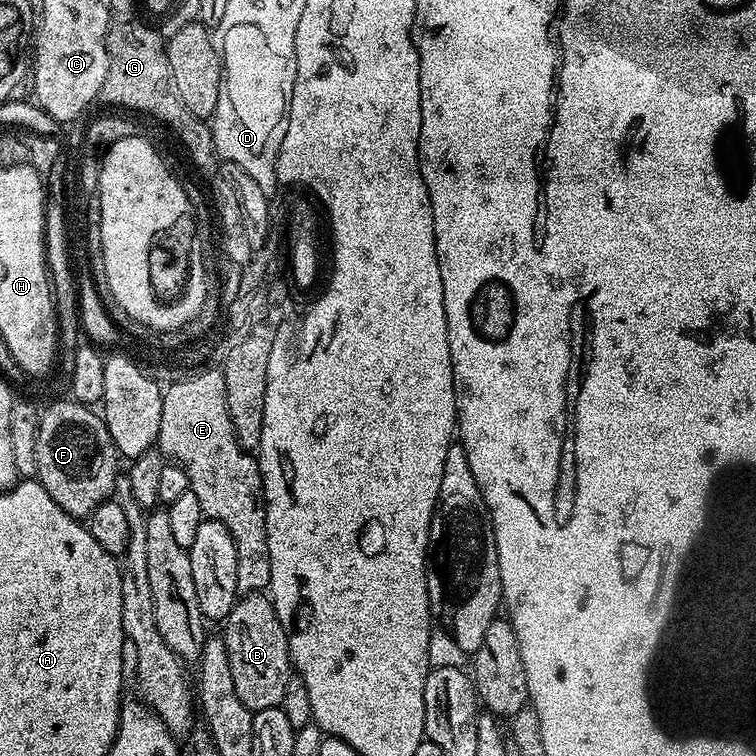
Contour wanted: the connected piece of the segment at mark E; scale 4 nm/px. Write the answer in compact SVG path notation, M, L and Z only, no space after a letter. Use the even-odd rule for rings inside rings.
M211 367L205 376L196 376L177 388L172 388L168 398L162 397L162 426L158 447L169 461L180 464L186 470L188 487L198 498L205 517L222 522L234 537L238 554L238 593L260 594L270 582L270 546L266 546L266 518L260 490L260 462L249 449L240 447L230 422L230 410L226 406L226 382L219 367Z

